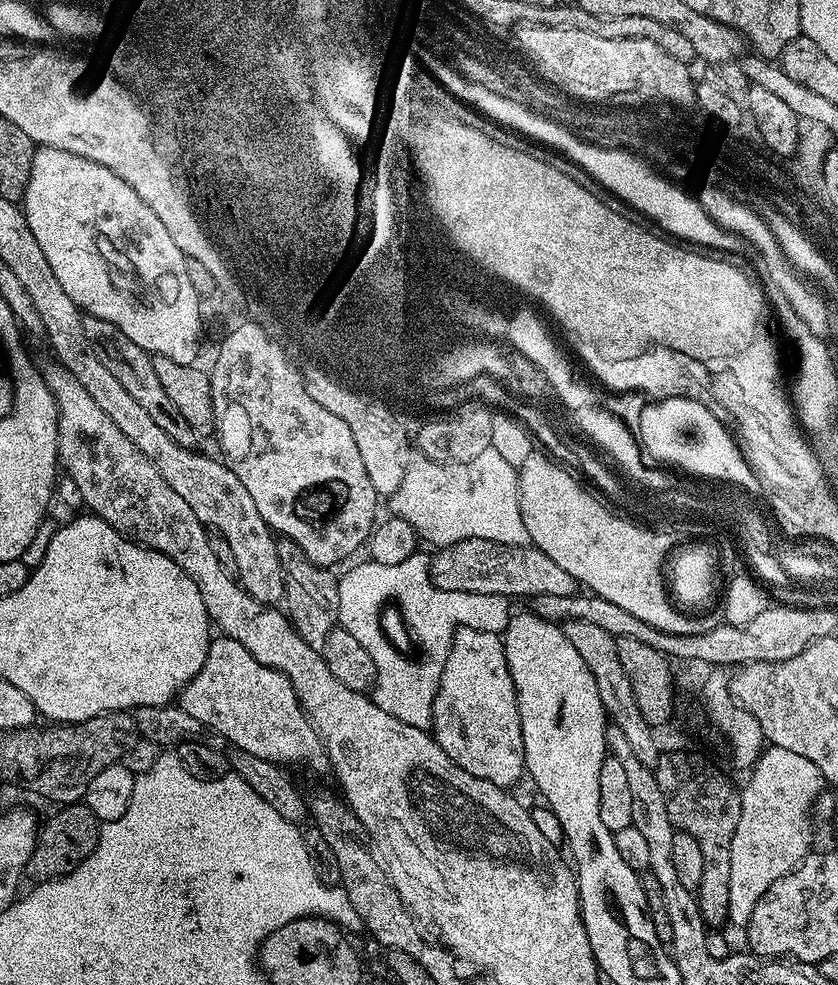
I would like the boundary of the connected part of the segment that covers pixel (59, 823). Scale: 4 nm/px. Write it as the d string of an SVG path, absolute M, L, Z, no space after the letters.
M66 804L55 811L45 824L43 821L39 825L30 862L26 862L24 867L24 876L32 879L33 885L45 884L47 880L57 880L60 876L70 874L95 850L98 842L101 821L96 819L87 804Z

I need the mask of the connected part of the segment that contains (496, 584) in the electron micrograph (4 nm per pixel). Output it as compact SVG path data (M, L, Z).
M470 538L439 549L435 555L431 557L428 573L438 590L458 590L509 598L531 598L542 594L574 596L578 592L576 580L570 578L570 574L566 574L566 570L562 570L558 562L546 558L542 550L531 546L499 544L482 538Z

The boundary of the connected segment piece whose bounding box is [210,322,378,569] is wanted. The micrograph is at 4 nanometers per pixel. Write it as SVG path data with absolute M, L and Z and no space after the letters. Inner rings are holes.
M237 323L237 328L232 328L224 336L224 341L220 344L220 349L216 352L216 361L210 367L210 375L212 382L212 400L213 400L213 422L215 424L214 440L220 443L219 455L230 470L234 470L234 474L238 474L238 479L242 481L242 486L246 486L246 491L250 493L250 498L254 501L254 506L258 506L258 514L262 514L262 518L266 521L269 528L277 537L285 540L293 540L302 550L302 554L306 554L306 558L310 558L310 562L314 562L320 568L331 569L332 564L340 564L347 556L352 556L356 551L363 549L368 542L368 535L372 532L374 525L377 523L376 502L378 495L371 485L370 477L366 474L365 463L358 452L357 443L350 432L346 422L338 418L337 415L326 410L321 403L314 402L310 398L304 385L305 373L296 369L296 364L275 344L273 337L265 332L263 327L257 324Z

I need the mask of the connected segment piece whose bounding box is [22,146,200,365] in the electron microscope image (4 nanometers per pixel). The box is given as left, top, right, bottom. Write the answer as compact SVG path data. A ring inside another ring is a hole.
M40 146L35 149L33 154L33 162L29 167L29 176L23 189L22 207L26 222L30 226L30 234L34 234L38 247L42 249L42 254L46 254L46 262L50 262L50 270L54 270L62 290L66 290L66 294L70 294L70 298L81 313L97 316L118 326L118 330L122 330L122 334L126 334L126 338L130 338L130 342L138 342L138 346L142 346L142 350L146 350L152 356L170 358L170 362L179 364L195 365L198 360L196 355L200 352L200 296L196 293L195 286L192 285L195 284L194 277L188 273L189 261L183 250L170 238L166 226L162 226L162 220L158 218L158 214L154 214L154 210L150 206L146 206L146 202L142 202L142 198L138 198L138 194L133 188L125 180L118 178L118 174L114 174L114 170L110 170L90 158L82 158L78 154L70 154L66 150Z

